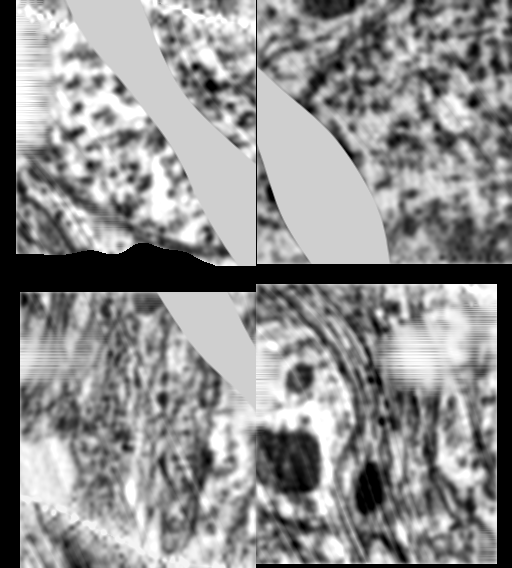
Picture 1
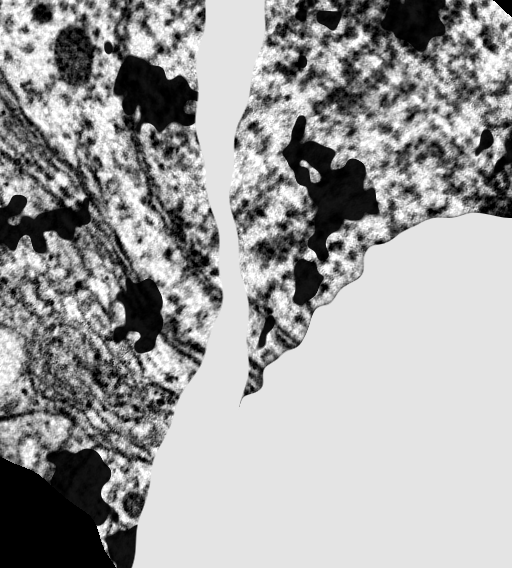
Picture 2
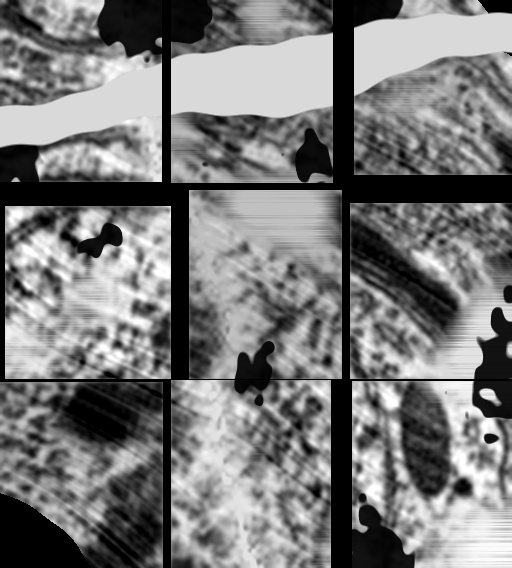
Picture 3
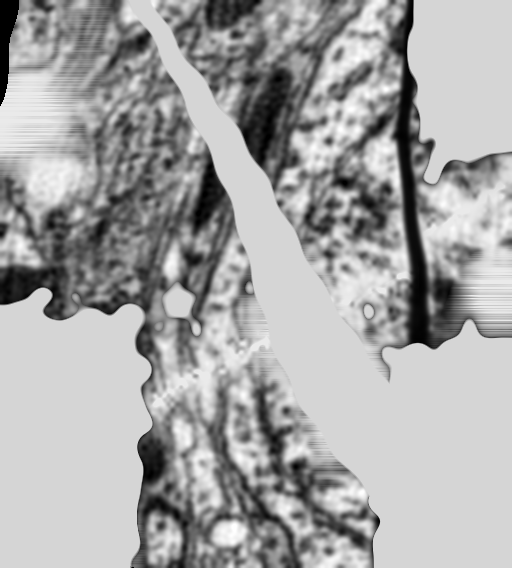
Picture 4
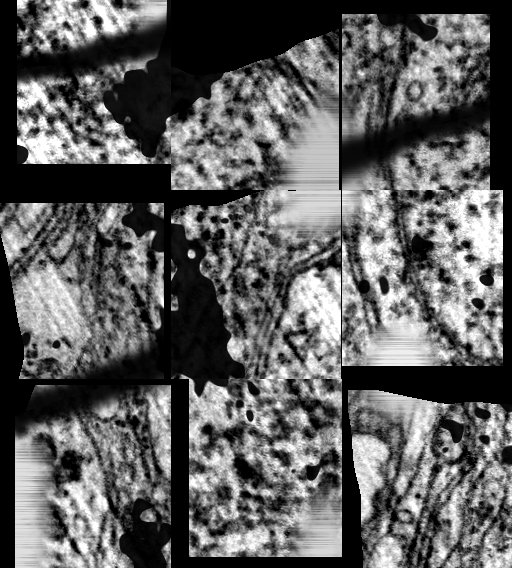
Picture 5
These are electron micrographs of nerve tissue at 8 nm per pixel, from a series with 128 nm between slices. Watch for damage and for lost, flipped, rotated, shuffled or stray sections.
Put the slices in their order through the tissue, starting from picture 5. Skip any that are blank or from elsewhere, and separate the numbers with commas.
5, 2, 1, 4, 3

